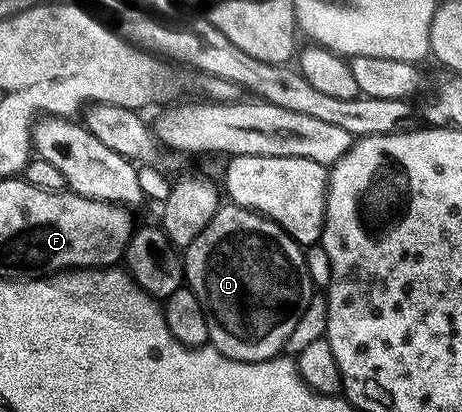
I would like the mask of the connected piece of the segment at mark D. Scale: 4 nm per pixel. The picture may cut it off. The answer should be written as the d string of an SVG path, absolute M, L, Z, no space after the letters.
M229 203L219 204L216 215L212 215L212 219L208 219L208 227L204 227L204 231L200 231L200 235L196 235L196 239L192 239L192 243L185 246L184 281L197 295L204 307L204 315L208 319L208 331L210 332L209 344L221 351L225 357L231 357L237 361L266 361L269 357L279 356L285 350L288 335L292 335L296 323L300 323L300 315L304 315L311 297L316 293L316 286L310 280L310 272L306 266L306 254L303 246L299 245L297 241L293 241L275 221L253 213L251 209Z

